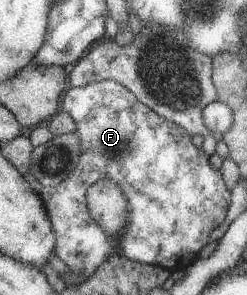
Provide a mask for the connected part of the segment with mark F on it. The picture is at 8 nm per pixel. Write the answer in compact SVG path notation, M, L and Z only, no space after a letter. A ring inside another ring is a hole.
M102 80L102 81L97 81L94 83L89 83L86 84L85 86L82 87L71 87L68 86L67 89L64 91L62 96L60 97L60 108L59 110L65 111L69 116L73 119L74 122L74 132L75 136L77 136L78 141L79 141L79 156L78 156L78 161L77 164L75 165L75 168L69 173L69 176L65 178L64 181L61 181L57 186L54 187L41 187L39 188L39 183L35 182L29 174L25 174L23 178L27 180L27 184L31 186L33 189L34 193L37 193L40 196L40 199L43 201L43 204L45 205L45 210L47 213L47 216L49 217L50 220L50 225L52 226L52 231L54 232L54 239L55 239L55 246L53 249L53 252L55 256L60 260L62 260L66 266L69 268L70 271L72 271L75 274L83 272L87 272L87 274L92 275L93 272L95 272L95 269L108 258L109 252L111 252L111 248L116 246L116 242L118 243L118 252L125 256L125 258L128 258L130 261L135 261L144 265L153 265L153 266L161 266L163 268L166 268L169 272L173 272L176 274L181 274L184 269L186 269L189 264L191 264L195 259L198 258L199 251L205 244L207 244L207 240L209 240L209 233L219 226L221 222L223 222L223 219L225 218L225 212L227 212L227 206L229 206L229 198L231 198L231 193L227 188L225 187L225 184L223 183L223 180L221 179L221 172L220 170L214 170L209 166L209 160L208 157L203 153L201 149L196 148L192 143L191 143L191 136L190 134L187 134L185 130L183 130L180 126L177 126L176 124L173 124L172 122L169 122L168 120L165 120L164 118L161 118L160 116L157 116L150 108L147 108L144 104L141 104L122 84L119 84L118 82L112 81L112 80ZM101 179L109 179L121 192L125 195L125 198L127 199L127 204L126 204L126 209L127 209L127 216L126 219L124 220L123 226L118 230L118 239L116 242L114 241L113 237L110 237L100 226L97 224L90 215L90 212L88 211L87 205L85 203L85 196L86 196L86 188L90 185L93 184L95 181Z

